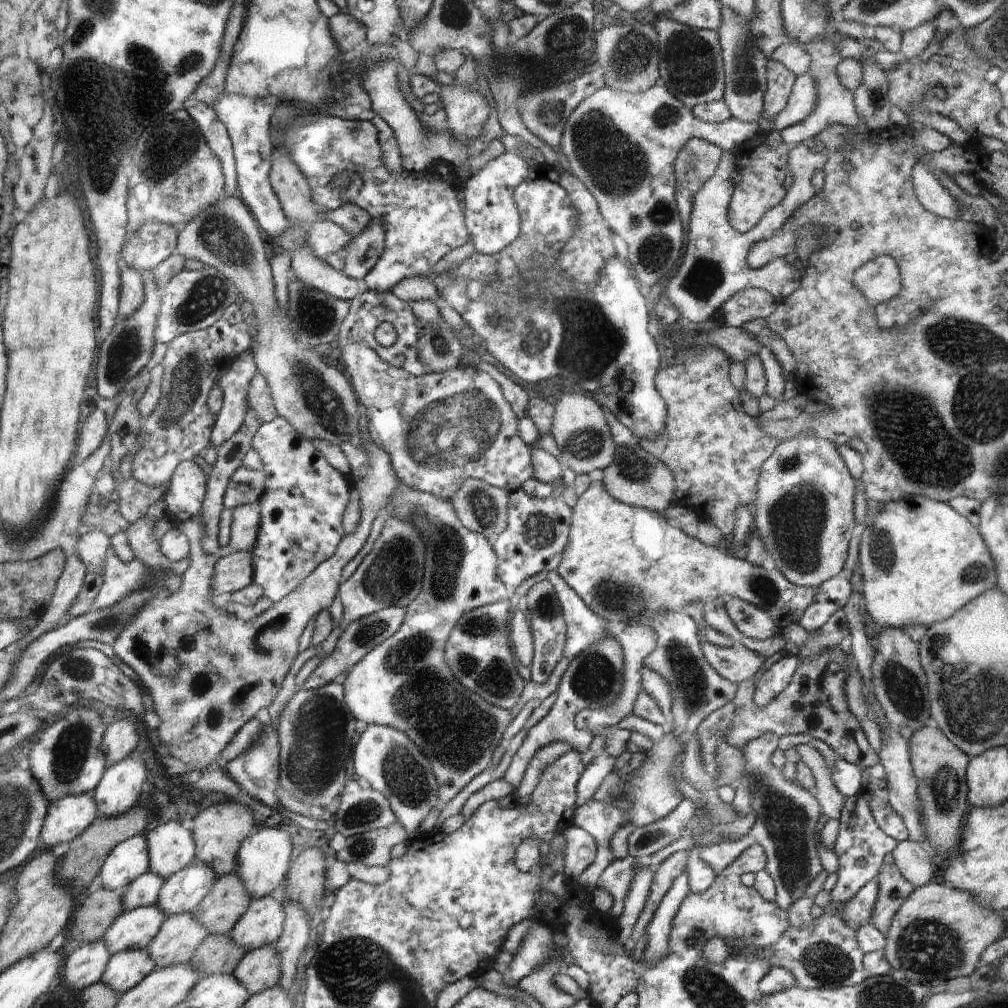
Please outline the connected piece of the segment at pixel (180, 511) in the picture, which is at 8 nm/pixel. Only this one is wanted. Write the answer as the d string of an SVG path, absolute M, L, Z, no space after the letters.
M190 459L178 467L165 499L170 512L182 524L203 512L208 491L209 481L204 468Z

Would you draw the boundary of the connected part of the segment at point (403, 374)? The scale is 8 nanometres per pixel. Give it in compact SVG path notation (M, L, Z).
M348 343L340 348L346 364L345 373L350 379L350 384L353 386L358 402L366 407L367 431L371 436L371 440L377 447L384 449L388 453L392 468L400 482L450 501L458 492L460 486L463 485L463 482L468 479L480 479L493 487L498 487L511 493L520 489L526 480L533 477L534 467L531 463L532 448L520 438L517 427L518 418L514 414L510 404L508 404L508 401L504 398L499 384L487 372L480 370L474 365L460 365L452 370L448 370L448 372L428 373L416 377L403 368L393 367L390 363L384 362L374 349L362 343Z

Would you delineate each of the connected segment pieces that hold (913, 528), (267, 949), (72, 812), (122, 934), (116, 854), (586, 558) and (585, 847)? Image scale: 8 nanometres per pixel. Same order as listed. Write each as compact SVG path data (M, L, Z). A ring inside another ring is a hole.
M927 496L904 497L899 501L892 501L890 504L884 504L876 514L866 515L860 528L861 545L859 549L859 567L863 572L863 597L867 606L869 619L874 620L884 627L900 627L906 625L923 624L927 628L934 625L935 622L946 621L950 618L958 608L962 608L966 602L970 602L972 598L976 598L978 594L994 589L998 585L998 570L996 570L996 562L992 558L986 540L980 534L979 529L959 511L951 507L944 501L935 501Z
M272 944L246 952L234 976L247 988L249 996L275 987L282 978L278 947Z
M91 793L70 795L52 802L51 812L47 816L47 821L43 828L42 837L43 842L46 842L46 846L42 850L53 850L58 844L75 841L76 838L91 828L99 816L99 802L94 794Z
M159 905L125 911L104 939L114 954L148 949L166 921L167 914Z
M137 836L120 843L105 862L100 874L103 886L113 891L125 890L151 870L151 846L147 837Z
M601 480L591 481L579 497L580 510L576 510L576 522L571 524L572 546L568 546L568 554L563 554L564 566L559 566L558 573L580 595L584 604L604 620L637 625L640 620L650 621L658 613L669 610L685 613L684 607L690 602L722 599L730 620L744 638L758 640L776 634L788 623L800 622L814 602L817 589L792 584L778 569L768 571L753 565L742 554L708 546L684 534L661 513L612 498Z
M572 824L562 832L567 842L564 851L565 876L572 884L594 862L597 842L587 829L577 824Z

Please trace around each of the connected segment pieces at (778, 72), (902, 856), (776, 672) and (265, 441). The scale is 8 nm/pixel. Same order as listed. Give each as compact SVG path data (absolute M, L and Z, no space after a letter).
M770 58L767 60L767 92L763 98L763 116L774 118L786 108L796 75L781 62Z
M897 841L892 851L894 866L898 867L900 878L912 888L918 888L928 884L935 868L932 860L933 853L927 846L916 841Z
M782 654L780 660L764 668L758 675L753 702L759 707L765 707L774 701L790 684L800 658L797 655Z
M277 416L260 425L251 442L252 447L263 459L262 472L270 479L263 501L259 502L259 533L255 547L251 550L253 582L262 587L264 596L277 603L302 584L324 559L332 556L342 538L349 535L343 527L343 514L346 514L352 496L355 477L350 472L342 473L330 466L324 455L312 444L312 440L302 438L291 423L282 417Z

